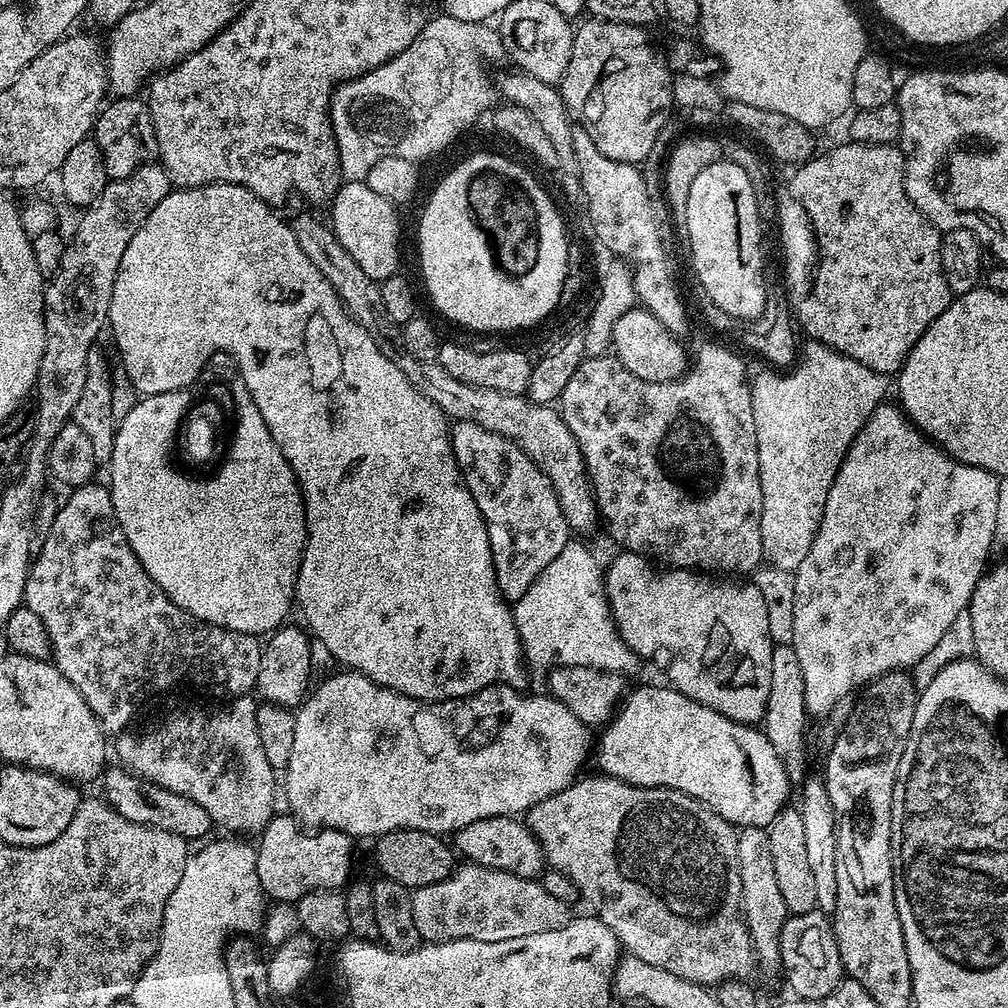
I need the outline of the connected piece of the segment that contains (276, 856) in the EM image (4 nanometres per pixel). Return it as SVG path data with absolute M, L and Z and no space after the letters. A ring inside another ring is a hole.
M273 815L272 821L259 833L260 844L255 845L258 882L265 897L272 902L295 902L310 894L310 890L343 889L352 876L353 837L333 828L302 830L291 815L283 815Z

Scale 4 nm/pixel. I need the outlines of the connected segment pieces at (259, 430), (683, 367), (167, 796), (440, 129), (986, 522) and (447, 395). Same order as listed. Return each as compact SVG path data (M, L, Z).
M220 358L209 362L191 388L180 388L178 392L137 399L130 414L115 429L115 448L110 470L110 491L116 504L118 522L124 527L126 542L132 544L134 554L140 559L142 566L156 578L160 589L178 607L189 612L197 620L221 624L226 630L235 632L271 634L285 623L284 615L294 608L294 577L300 569L300 557L304 555L304 498L300 491L300 481L296 479L290 462L286 462L278 442L274 442L267 426L261 424L258 406L254 406L250 390L246 390L246 382L242 382L240 372L231 359Z
M635 306L614 323L610 348L623 371L646 382L661 384L683 376L690 367L689 353L688 356L684 353L683 346L671 334L669 325L658 322L643 306Z
M123 766L115 767L109 767L103 773L104 792L102 792L102 796L115 812L122 814L122 818L158 830L170 830L170 834L178 834L189 842L200 839L203 841L209 835L207 832L213 831L214 825L210 814L206 814L206 810L202 810L202 806L198 806L198 802L194 802L174 790L166 790L154 782L145 780L144 777L137 776L136 773L128 771Z
M447 14L437 15L424 27L422 34L418 34L416 41L402 50L402 54L358 78L347 80L336 89L330 115L345 181L363 181L378 158L397 156L423 162L427 156L438 155L443 148L450 147L484 111L487 113L497 103L498 88L488 77L484 60L488 64L496 64L505 59L506 53L499 31L488 24L491 23L475 24L462 22L462 18Z
M881 402L877 405L848 448L842 466L830 486L830 494L826 494L826 506L818 530L814 534L810 554L802 558L802 566L798 566L794 573L796 581L794 582L794 622L791 645L798 654L798 662L802 666L802 678L806 682L806 710L812 718L830 715L839 700L846 699L852 691L855 693L863 689L879 676L884 676L887 672L910 670L915 666L940 641L942 634L946 634L948 627L954 623L954 618L958 618L958 614L966 611L970 598L974 594L974 586L984 575L986 565L989 563L988 551L996 540L996 515L1001 477L978 466L958 462L944 449L936 447L904 415L903 408L895 403L892 403L893 405L888 403Z
M403 350L397 351L396 364L410 378L410 382L438 410L442 410L449 421L474 422L474 426L482 426L482 430L490 430L510 442L514 442L529 458L546 474L550 486L554 486L554 494L558 498L558 506L562 506L562 514L566 518L569 529L576 532L592 532L598 528L596 496L592 493L592 481L588 479L588 469L584 467L582 452L574 434L570 434L570 426L560 417L559 411L550 404L536 404L527 395L505 396L498 390L470 386L466 382L458 382L439 362L419 360L414 354Z

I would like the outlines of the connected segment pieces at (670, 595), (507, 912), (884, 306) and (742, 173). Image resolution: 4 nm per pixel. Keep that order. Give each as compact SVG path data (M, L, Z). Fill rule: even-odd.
M627 550L617 551L617 556L609 564L606 564L604 572L604 593L608 595L608 605L612 611L612 617L620 637L630 646L630 650L640 657L641 661L653 660L662 671L668 675L667 683L676 688L682 694L702 702L702 706L710 706L710 710L718 710L726 718L730 718L739 724L759 725L764 719L766 702L770 698L770 658L774 643L767 625L766 605L762 600L761 591L755 588L752 582L746 584L731 584L728 578L713 578L708 574L701 574L696 570L664 570L659 572L649 557L641 556L638 552Z
M471 862L459 865L451 876L433 885L422 886L412 892L414 922L418 925L421 941L441 944L451 940L481 940L482 942L506 942L506 938L526 938L530 934L542 934L546 930L558 930L570 919L569 905L558 902L547 892L539 879L518 878L509 872L478 866Z
M847 143L840 144L837 148L830 149L829 152L822 153L823 151L821 151L819 154L813 155L812 159L799 165L793 171L796 173L793 174L792 181L786 184L787 191L791 192L793 198L802 204L809 216L819 252L815 276L812 279L812 289L798 304L798 310L800 310L798 324L802 332L802 327L804 327L805 337L808 340L817 340L820 344L830 346L834 351L854 358L854 362L862 362L862 366L870 366L870 370L875 372L896 374L904 365L904 358L908 355L908 351L918 342L918 338L922 338L922 334L930 326L930 322L934 322L934 318L938 318L938 314L942 314L942 310L946 310L954 299L954 294L948 289L948 283L942 270L942 258L940 257L942 236L937 228L916 209L914 202L910 202L904 185L904 154L896 144Z
M723 158L706 166L694 178L694 186L690 186L682 223L688 227L688 248L692 251L696 280L712 299L709 301L733 321L757 320L768 305L770 289L764 285L764 252L760 249L762 221L746 170Z

